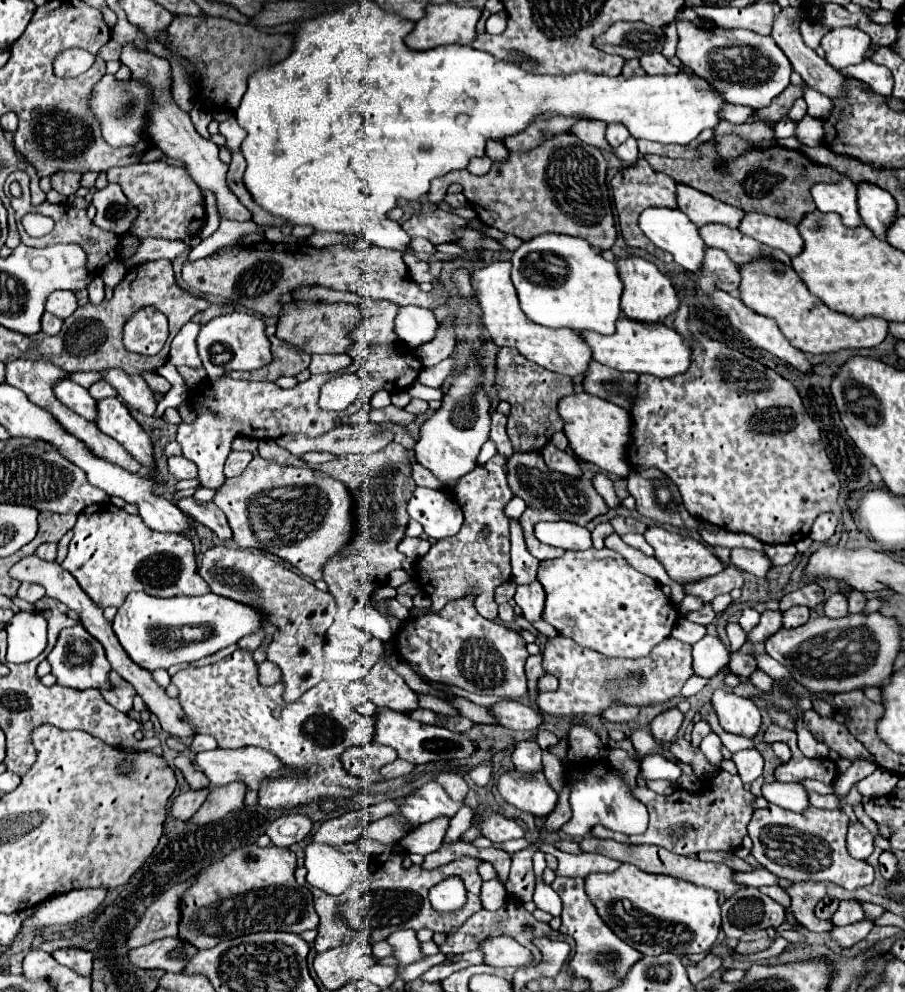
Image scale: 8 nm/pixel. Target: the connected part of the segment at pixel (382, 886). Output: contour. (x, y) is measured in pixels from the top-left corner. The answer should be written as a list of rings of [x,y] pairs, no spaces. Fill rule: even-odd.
[[[388,844],[386,846],[386,862],[378,862],[378,870],[374,872],[374,880],[370,882],[370,886],[358,886],[362,890],[352,890],[348,888],[346,894],[342,896],[330,896],[318,888],[310,888],[310,892],[314,894],[314,906],[316,912],[320,916],[320,926],[318,926],[318,936],[314,940],[314,948],[316,952],[326,952],[330,948],[348,944],[352,940],[370,940],[370,942],[380,942],[386,940],[386,936],[390,936],[390,932],[396,932],[398,928],[412,928],[412,930],[420,930],[420,928],[430,928],[434,932],[452,932],[456,928],[460,928],[466,918],[470,918],[474,912],[478,912],[480,906],[480,886],[482,886],[482,878],[478,876],[476,868],[478,868],[480,860],[464,856],[458,858],[446,866],[434,868],[434,870],[426,870],[420,866],[412,866],[412,868],[402,868],[402,856],[396,850],[396,844]],[[446,876],[458,876],[464,884],[466,884],[466,892],[468,892],[468,900],[466,900],[466,908],[454,912],[454,914],[434,914],[434,908],[428,900],[428,892],[434,884],[438,884],[438,880],[444,880]]]

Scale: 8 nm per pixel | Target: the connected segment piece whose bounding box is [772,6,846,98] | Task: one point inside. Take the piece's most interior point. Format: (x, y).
(815, 71)

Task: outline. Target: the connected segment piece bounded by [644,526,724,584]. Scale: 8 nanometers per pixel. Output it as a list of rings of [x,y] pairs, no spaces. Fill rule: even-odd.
[[[650,526],[644,538],[656,550],[656,560],[666,568],[668,576],[680,584],[716,576],[724,568],[722,562],[694,538],[668,532],[660,526]]]

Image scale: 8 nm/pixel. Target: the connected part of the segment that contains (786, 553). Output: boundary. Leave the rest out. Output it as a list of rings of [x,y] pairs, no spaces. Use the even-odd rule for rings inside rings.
[[[768,544],[764,546],[764,554],[770,558],[770,566],[786,566],[796,556],[794,544]]]

